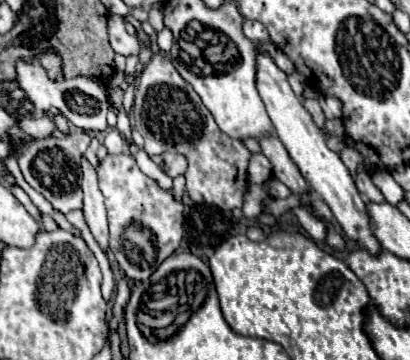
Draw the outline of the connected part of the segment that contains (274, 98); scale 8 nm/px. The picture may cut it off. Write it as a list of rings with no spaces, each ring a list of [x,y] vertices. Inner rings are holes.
[[[256,51],[256,89],[266,105],[266,111],[272,119],[276,135],[284,143],[292,161],[298,165],[302,177],[314,187],[314,191],[332,209],[342,231],[356,243],[364,243],[364,247],[368,247],[368,251],[376,251],[376,247],[380,247],[380,243],[372,235],[372,231],[368,231],[368,215],[364,215],[364,201],[360,199],[360,193],[354,185],[354,179],[352,179],[348,167],[342,163],[338,153],[334,153],[326,145],[324,133],[320,131],[320,127],[316,127],[310,113],[304,109],[302,101],[290,89],[288,75],[264,51]]]

